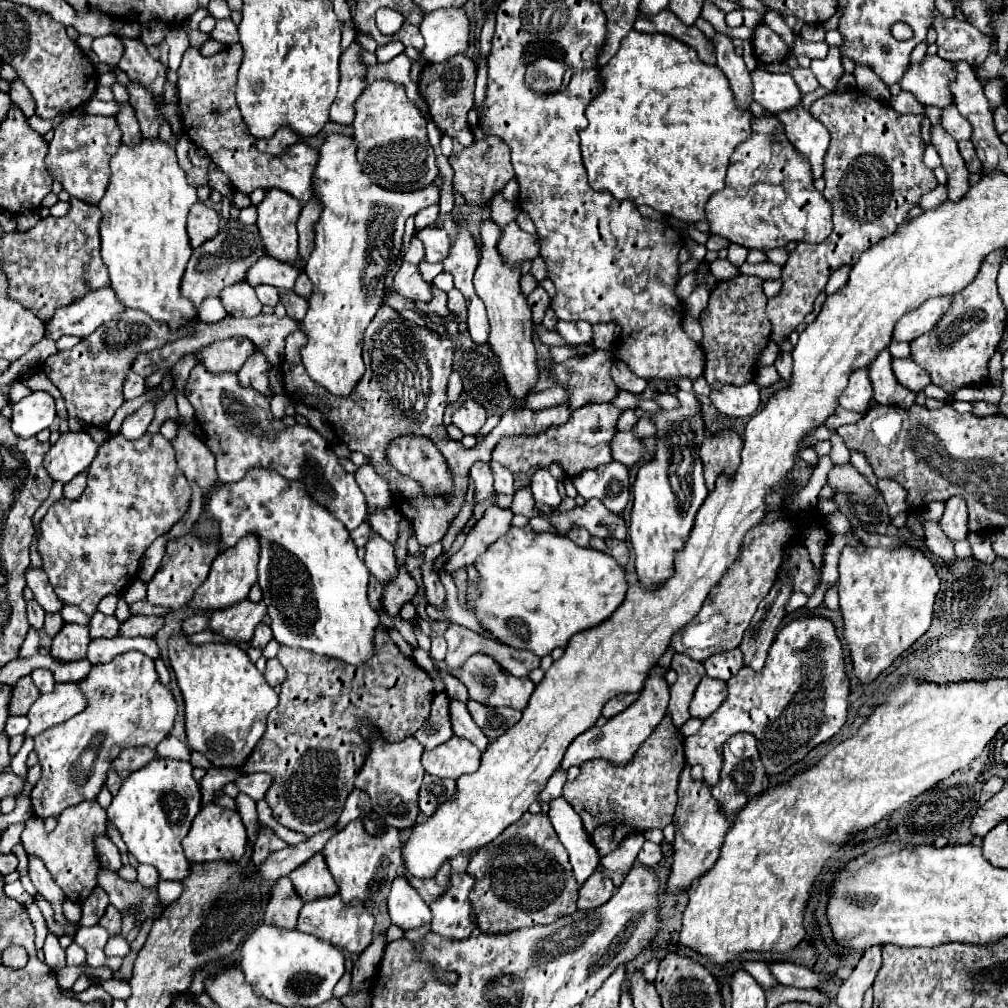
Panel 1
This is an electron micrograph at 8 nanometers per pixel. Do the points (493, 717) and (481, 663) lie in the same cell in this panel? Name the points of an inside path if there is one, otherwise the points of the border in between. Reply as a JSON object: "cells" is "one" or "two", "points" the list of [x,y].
{"cells":"two","points":[[470,699],[474,700],[475,702],[480,702],[482,705],[485,706],[509,707],[514,708],[515,710],[522,711]]}

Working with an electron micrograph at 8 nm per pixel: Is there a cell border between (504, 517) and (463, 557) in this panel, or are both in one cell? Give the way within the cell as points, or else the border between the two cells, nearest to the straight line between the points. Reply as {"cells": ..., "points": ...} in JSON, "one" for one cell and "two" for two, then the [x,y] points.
{"cells":"one","points":[[492,528],[476,541]]}

